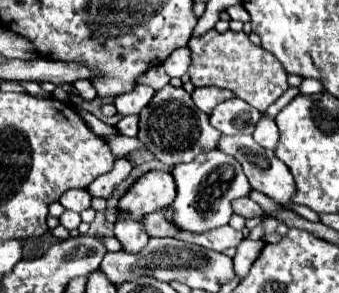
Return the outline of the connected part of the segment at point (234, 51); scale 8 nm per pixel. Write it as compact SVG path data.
M209 30L199 38L191 38L187 46L193 52L189 76L195 86L227 88L259 112L265 112L289 88L289 74L285 72L283 64L279 64L279 60L271 52L263 50L261 46L255 46L245 32L219 34L217 30Z

